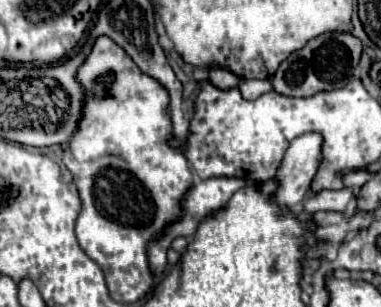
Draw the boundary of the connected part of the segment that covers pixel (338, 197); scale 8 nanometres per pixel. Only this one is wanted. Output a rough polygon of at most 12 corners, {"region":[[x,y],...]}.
{"region":[[352,188],[310,196],[302,212],[344,212]]}

